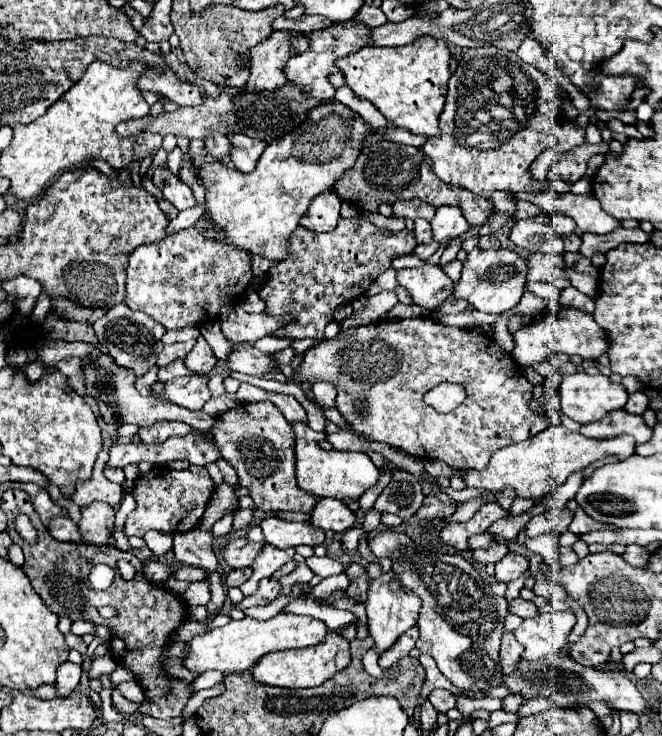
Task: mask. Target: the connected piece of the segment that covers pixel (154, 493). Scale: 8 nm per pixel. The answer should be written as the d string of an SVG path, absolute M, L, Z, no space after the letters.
M189 465L183 471L175 471L169 467L161 467L161 469L155 467L135 481L133 497L135 497L137 507L127 515L123 531L125 531L125 535L137 535L137 537L141 537L143 533L147 533L151 529L163 531L163 533L191 531L203 519L205 507L207 507L213 491L215 491L215 483L209 477L205 467Z

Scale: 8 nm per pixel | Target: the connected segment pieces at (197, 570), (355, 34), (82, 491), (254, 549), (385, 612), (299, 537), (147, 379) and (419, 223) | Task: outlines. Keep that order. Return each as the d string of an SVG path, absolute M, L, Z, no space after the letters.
M179 565L173 569L173 575L175 579L181 579L181 581L187 581L187 583L195 583L195 581L203 581L207 579L207 571L201 569L201 567L185 567L185 565Z
M351 19L351 21L345 21L345 23L337 23L337 25L333 25L331 29L325 29L325 31L313 31L309 35L309 49L305 53L295 55L295 57L289 59L289 63L285 67L285 75L287 75L287 79L291 83L301 85L311 97L331 99L335 95L335 89L327 81L327 77L331 73L339 71L337 65L335 65L335 59L351 55L351 53L357 53L359 49L371 47L371 45L373 45L371 27L367 27L365 23L361 23L357 19Z
M99 459L95 469L93 469L93 477L75 487L75 493L71 495L71 501L75 501L79 507L85 507L93 501L105 501L113 507L117 507L121 503L123 489L121 489L121 485L105 479L103 465L105 463L101 463L101 459Z
M237 537L237 539L231 539L231 543L227 545L227 549L223 549L223 557L225 557L227 565L233 567L233 569L251 567L251 563L257 557L257 553L261 551L261 547L263 547L263 543L255 545L249 539Z
M387 571L383 573L379 579L375 579L369 587L369 599L365 603L367 607L367 625L369 625L369 633L371 637L375 639L375 647L377 647L377 653L383 653L385 649L389 649L389 645L393 645L393 641L397 641L397 637L401 633L405 633L405 629L413 627L415 621L417 621L417 613L419 613L419 607L421 607L421 601L415 593L411 593L409 589L399 589L399 591L393 591L391 589L391 579L393 579L393 571Z
M271 515L261 521L261 529L263 529L265 541L279 549L289 549L297 545L315 547L325 541L325 531L309 525L307 521L295 523L295 521L285 521L281 517Z
M153 366L149 371L136 381L136 389L142 396L148 396L151 392L152 385L157 381L159 367Z
M415 219L415 239L417 243L429 243L433 239L431 225L425 219Z

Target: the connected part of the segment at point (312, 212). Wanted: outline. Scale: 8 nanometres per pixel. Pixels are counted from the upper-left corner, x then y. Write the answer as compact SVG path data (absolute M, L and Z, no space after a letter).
M335 191L319 193L317 197L313 197L299 225L311 231L333 231L339 221L339 207L341 207L341 201Z

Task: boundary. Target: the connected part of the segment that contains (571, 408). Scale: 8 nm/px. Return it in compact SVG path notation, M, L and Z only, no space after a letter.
M577 371L563 377L559 399L561 411L573 421L585 425L605 417L609 411L621 409L627 403L627 391L621 383L613 383L605 375Z

